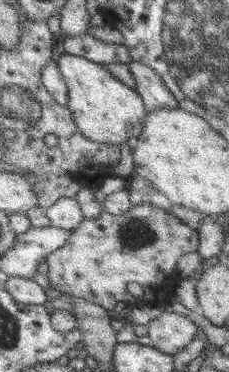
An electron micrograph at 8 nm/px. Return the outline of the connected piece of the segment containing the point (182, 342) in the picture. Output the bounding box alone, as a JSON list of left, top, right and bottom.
[149,310,201,356]

